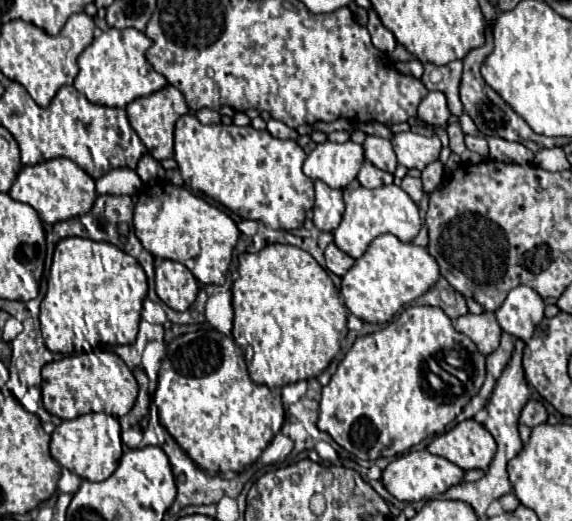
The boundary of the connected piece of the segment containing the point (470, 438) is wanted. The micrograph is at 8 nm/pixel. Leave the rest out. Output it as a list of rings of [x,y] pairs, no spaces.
[[[463,420],[445,434],[433,438],[427,450],[447,458],[461,470],[487,470],[495,456],[497,444],[481,424],[475,420]]]

